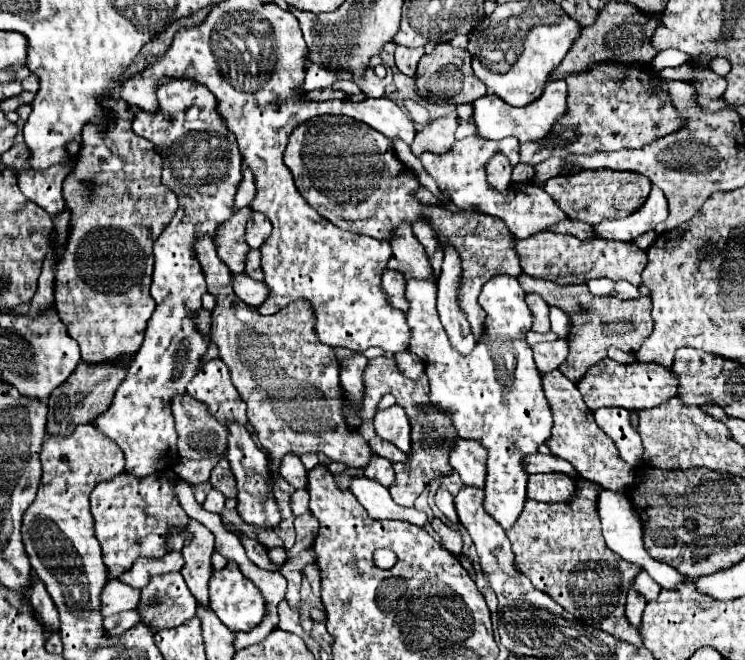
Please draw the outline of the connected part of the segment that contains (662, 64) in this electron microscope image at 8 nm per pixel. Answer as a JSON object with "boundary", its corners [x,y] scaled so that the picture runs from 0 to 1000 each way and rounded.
{"boundary":[[[895,74],[887,77],[882,85],[871,95],[874,109],[885,109],[890,103],[914,100],[922,95],[928,86],[907,74]]]}

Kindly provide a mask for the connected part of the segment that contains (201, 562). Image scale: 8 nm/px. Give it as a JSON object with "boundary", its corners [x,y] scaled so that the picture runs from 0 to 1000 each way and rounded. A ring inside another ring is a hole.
{"boundary":[[[264,788],[254,791],[254,803],[259,809],[256,821],[246,830],[248,861],[243,864],[256,900],[262,909],[281,909],[278,882],[286,867],[283,839],[289,836],[289,812]]]}

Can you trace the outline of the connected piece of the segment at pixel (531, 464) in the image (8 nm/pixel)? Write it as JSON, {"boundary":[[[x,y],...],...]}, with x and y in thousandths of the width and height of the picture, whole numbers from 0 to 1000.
{"boundary":[[[718,685],[718,688],[713,688],[713,691],[705,691],[705,694],[702,694],[702,709],[705,709],[707,718],[753,715],[753,718],[761,718],[761,721],[777,721],[764,700],[758,700],[758,697],[753,697],[753,694],[745,694],[745,691],[740,691],[740,688],[734,688],[734,691],[732,691],[732,688],[723,688],[723,685]]]}

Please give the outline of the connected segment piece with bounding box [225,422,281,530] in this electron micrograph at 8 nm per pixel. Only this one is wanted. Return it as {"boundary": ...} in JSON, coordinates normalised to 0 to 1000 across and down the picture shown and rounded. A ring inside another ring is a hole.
{"boundary":[[[307,639],[305,645],[305,679],[307,679],[307,703],[310,703],[310,715],[318,727],[318,776],[323,782],[326,791],[340,794],[345,800],[372,800],[377,791],[377,779],[374,770],[369,764],[369,755],[364,748],[364,721],[361,721],[361,709],[358,709],[358,691],[342,676],[337,658],[332,655],[332,648],[321,639]]]}

